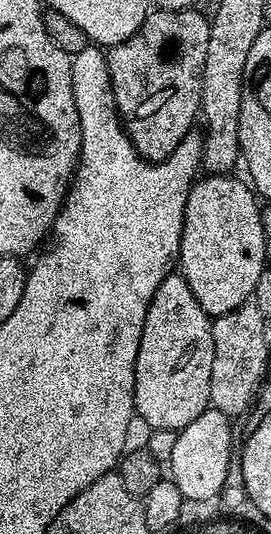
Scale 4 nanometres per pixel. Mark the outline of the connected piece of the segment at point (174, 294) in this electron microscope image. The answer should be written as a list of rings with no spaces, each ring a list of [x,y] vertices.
[[[167,276],[150,298],[146,326],[138,346],[134,374],[135,415],[148,423],[149,429],[176,432],[210,407],[210,370],[214,370],[213,317],[194,298],[194,290],[183,276]]]

